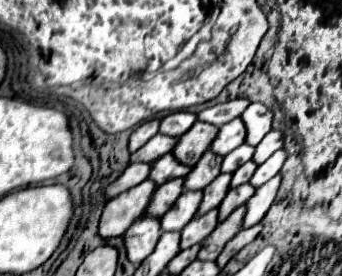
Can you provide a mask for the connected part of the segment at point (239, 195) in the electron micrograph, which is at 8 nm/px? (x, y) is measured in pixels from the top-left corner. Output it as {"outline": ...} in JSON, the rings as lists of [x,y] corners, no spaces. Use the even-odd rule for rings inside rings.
{"outline":[[[245,183],[245,185],[237,187],[237,189],[229,189],[229,193],[225,195],[223,203],[219,205],[219,221],[227,219],[227,215],[231,211],[235,211],[239,205],[245,205],[247,199],[251,199],[253,193],[255,193],[255,189],[249,183]]]}

